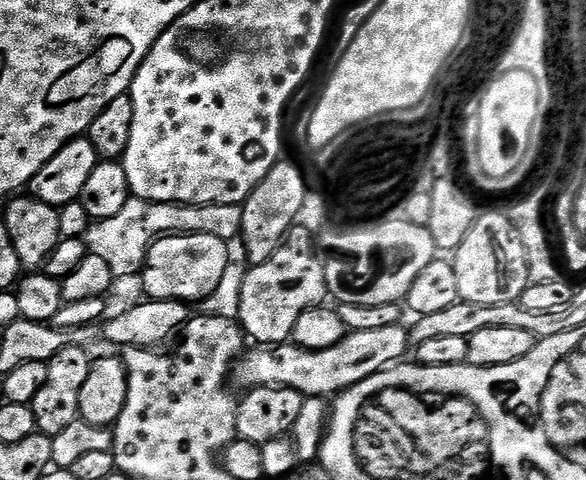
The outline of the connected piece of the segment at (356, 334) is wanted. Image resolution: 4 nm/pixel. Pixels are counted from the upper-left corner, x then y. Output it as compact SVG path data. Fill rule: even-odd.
M403 323L392 326L379 327L378 330L345 331L342 342L334 342L334 346L326 346L326 350L312 350L301 344L289 342L275 346L256 346L245 351L234 365L234 380L241 384L241 389L250 388L293 388L305 398L310 396L335 397L337 394L370 378L370 374L378 374L384 368L403 361L410 352L410 332Z

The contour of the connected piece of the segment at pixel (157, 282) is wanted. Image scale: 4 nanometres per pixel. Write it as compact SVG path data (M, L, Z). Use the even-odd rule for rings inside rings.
M205 232L169 234L154 241L144 262L144 296L154 300L196 300L202 302L222 282L228 256L229 241Z

